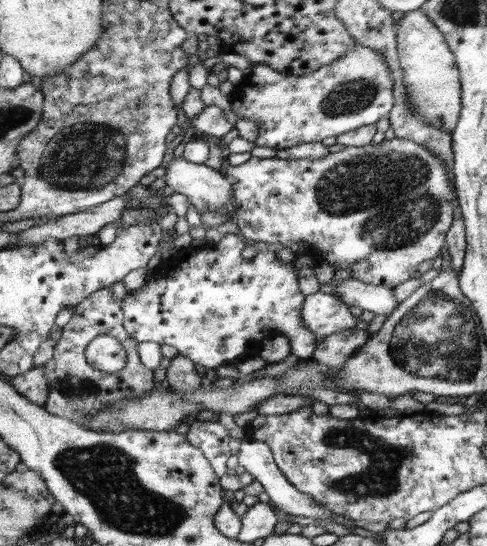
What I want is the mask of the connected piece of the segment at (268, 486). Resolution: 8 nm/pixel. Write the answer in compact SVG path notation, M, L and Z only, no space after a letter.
M246 435L244 439L242 439L239 447L239 453L237 454L239 465L244 468L254 480L263 485L265 492L270 498L270 503L278 510L290 515L300 515L300 517L312 517L314 519L320 519L320 521L332 522L331 515L335 513L332 513L329 508L318 503L313 497L308 497L304 492L298 491L298 489L286 479L286 476L281 472L281 469L274 461L270 446Z

